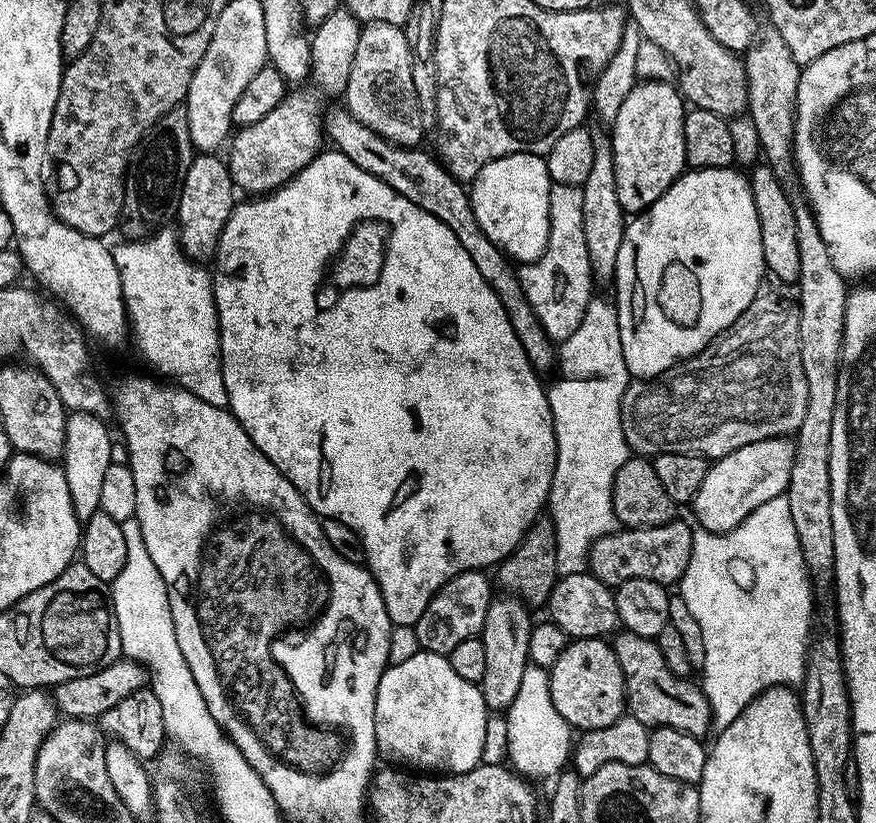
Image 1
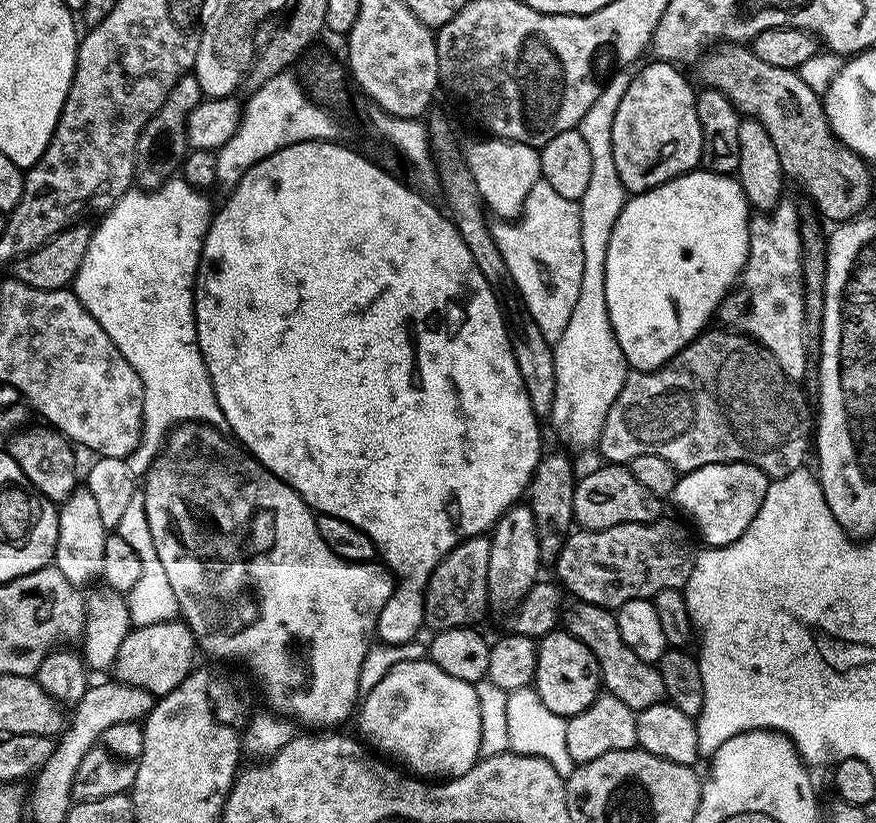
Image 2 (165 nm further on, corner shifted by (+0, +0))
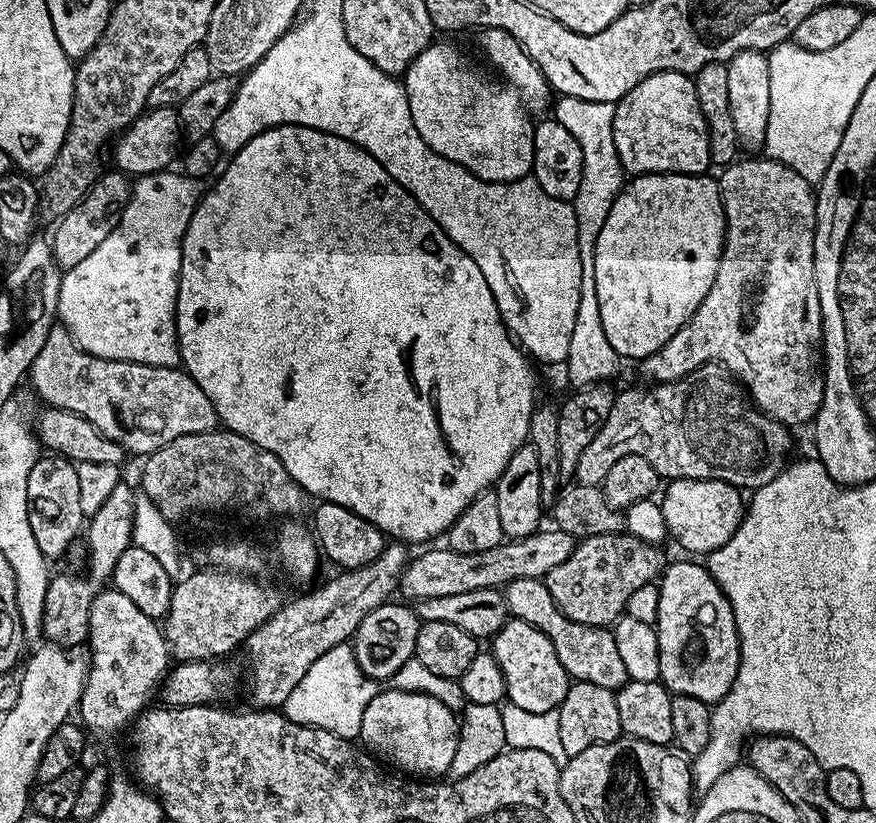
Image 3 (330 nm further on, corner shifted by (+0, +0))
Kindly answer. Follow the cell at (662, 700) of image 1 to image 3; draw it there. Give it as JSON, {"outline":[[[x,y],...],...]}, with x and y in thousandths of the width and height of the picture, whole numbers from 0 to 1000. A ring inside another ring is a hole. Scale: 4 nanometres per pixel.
{"outline":[[[591,702],[576,710],[575,730],[580,738],[581,750],[610,761],[610,765],[619,765],[623,775],[628,775],[628,785],[632,785],[632,795],[637,795],[637,804],[646,814],[646,819],[658,829],[674,829],[678,834],[705,837],[717,830],[715,808],[705,795],[705,780],[701,780],[701,770],[693,762],[684,763],[664,756],[655,756],[637,741],[632,727],[628,727],[626,713],[620,704]]]}

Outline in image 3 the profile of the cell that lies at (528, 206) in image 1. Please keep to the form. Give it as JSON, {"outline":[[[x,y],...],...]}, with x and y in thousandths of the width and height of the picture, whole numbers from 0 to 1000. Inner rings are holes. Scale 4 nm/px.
{"outline":[[[490,53],[477,70],[460,89],[459,101],[466,112],[468,143],[473,143],[473,153],[477,163],[482,163],[482,173],[491,177],[505,192],[514,192],[514,197],[523,197],[532,207],[537,207],[546,216],[559,221],[582,221],[595,219],[607,207],[610,192],[608,142],[598,130],[594,111],[574,96],[561,97],[548,87],[534,83],[530,68],[516,53]]]}

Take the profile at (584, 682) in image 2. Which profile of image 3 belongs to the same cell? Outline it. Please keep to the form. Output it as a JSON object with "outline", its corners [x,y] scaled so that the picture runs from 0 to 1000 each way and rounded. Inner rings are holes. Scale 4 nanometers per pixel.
{"outline":[[[588,751],[575,755],[559,778],[559,793],[566,801],[568,810],[576,824],[578,851],[583,858],[596,858],[596,863],[605,863],[605,868],[632,865],[638,861],[646,848],[651,823],[637,804],[637,795],[632,795],[632,785],[628,785],[628,775],[619,770],[619,765],[610,765],[600,756]]]}

